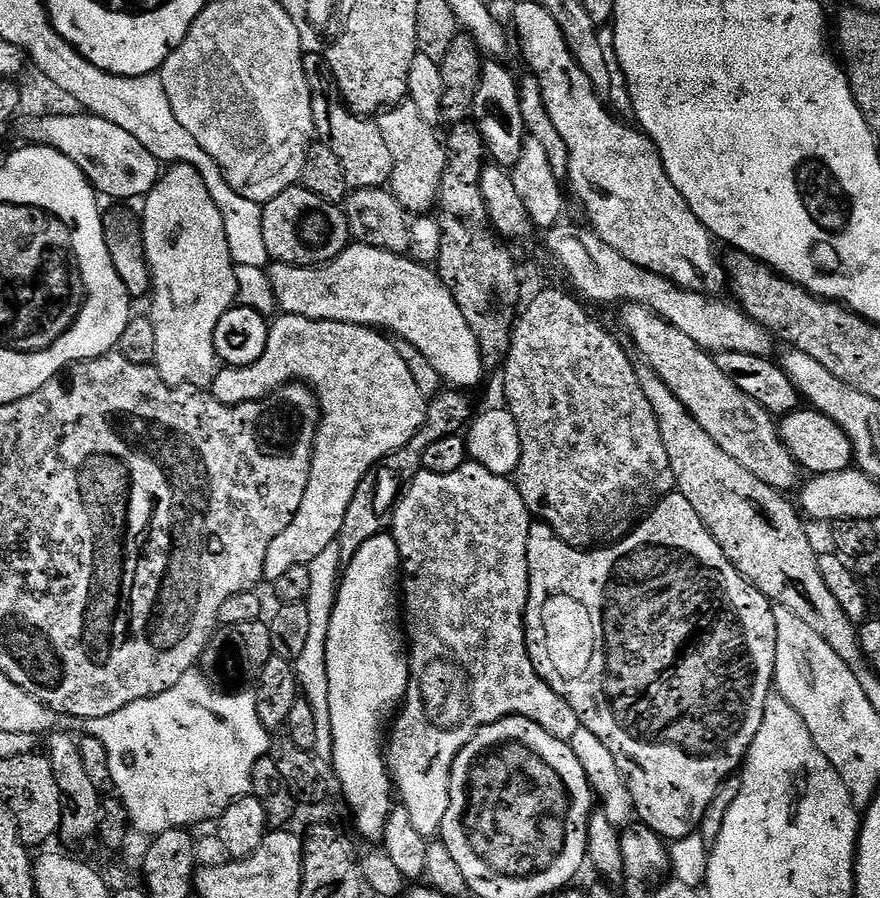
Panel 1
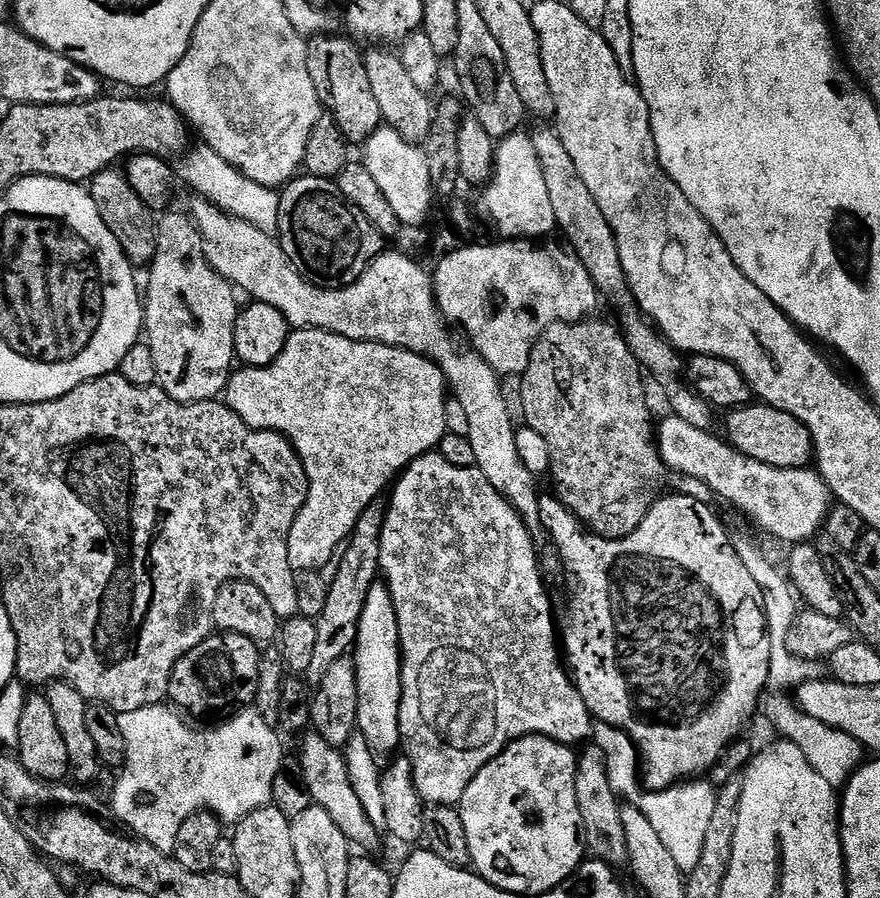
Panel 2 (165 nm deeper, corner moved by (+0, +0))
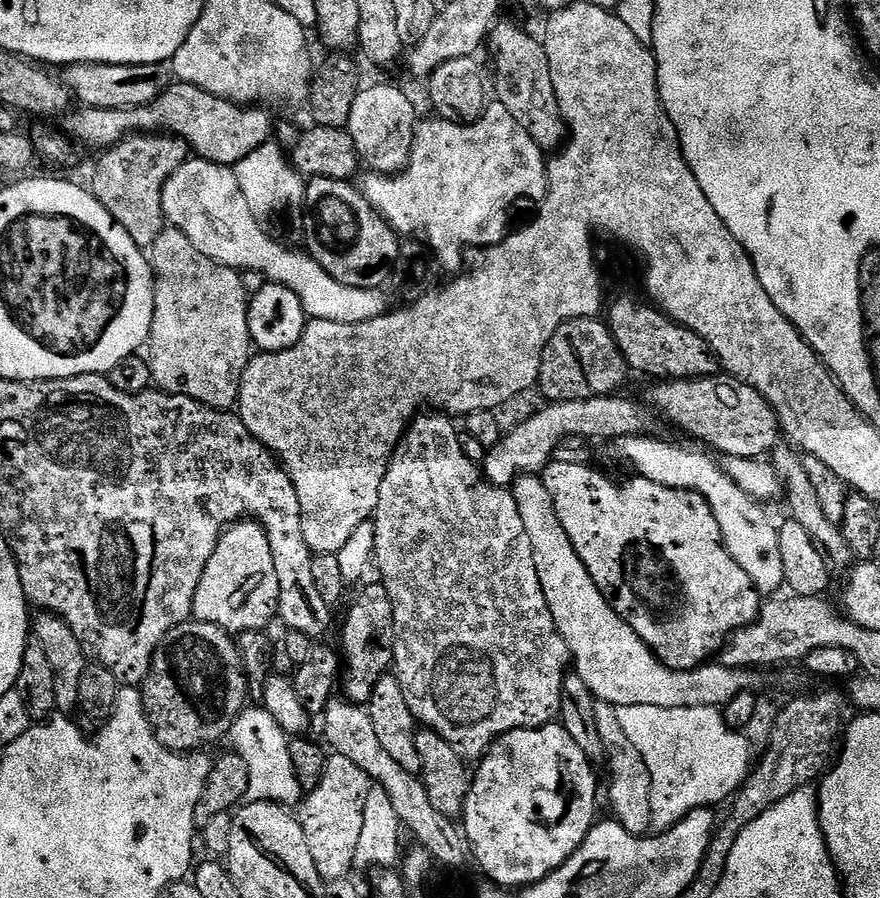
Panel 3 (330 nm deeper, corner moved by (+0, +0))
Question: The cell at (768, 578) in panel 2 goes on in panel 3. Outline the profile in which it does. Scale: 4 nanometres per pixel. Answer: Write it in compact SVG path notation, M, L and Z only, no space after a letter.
M639 435L617 443L615 445L617 454L622 459L629 460L637 468L635 471L639 475L645 476L650 482L661 484L667 488L687 490L699 499L706 501L720 527L724 547L734 558L734 562L738 562L738 566L752 579L754 586L760 591L761 597L771 597L776 594L771 594L771 592L776 592L779 588L783 589L785 583L782 574L782 553L778 546L778 528L775 523L772 525L768 521L767 514L760 509L763 507L749 499L742 489L737 487L728 476L725 476L724 469L719 463L714 464L708 457L702 456L698 452L687 452L684 448L675 448L672 444L663 444L660 440L646 440L645 438L643 435Z

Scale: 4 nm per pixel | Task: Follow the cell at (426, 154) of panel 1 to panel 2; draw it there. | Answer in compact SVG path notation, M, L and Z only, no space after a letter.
M376 46L371 49L364 58L364 65L370 74L370 90L374 90L374 98L378 102L381 121L390 128L393 128L406 140L414 145L423 145L431 133L432 120L434 115L434 104L429 93L418 90L414 86L410 73L402 58L395 51L384 46Z

